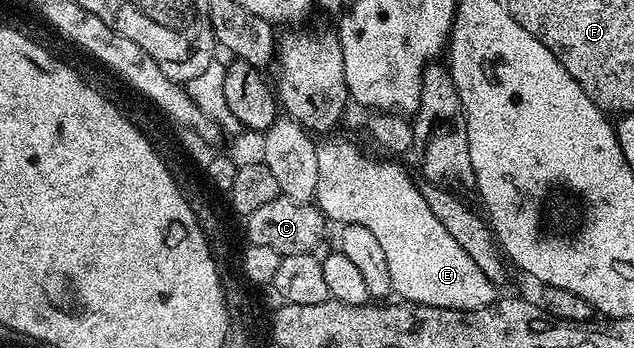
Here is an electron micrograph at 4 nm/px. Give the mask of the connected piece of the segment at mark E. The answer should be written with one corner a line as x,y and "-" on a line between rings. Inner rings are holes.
329,141
320,146
319,183
315,204
330,222
341,225
362,225
381,241
383,255
387,255
389,285
398,293
398,298
414,301
431,307
452,309
478,309
487,307
499,296
498,286
489,281
487,275
475,265
471,255
459,247
447,228
432,216
427,202
418,189
418,182
412,181
397,165
379,165
364,157
349,141

